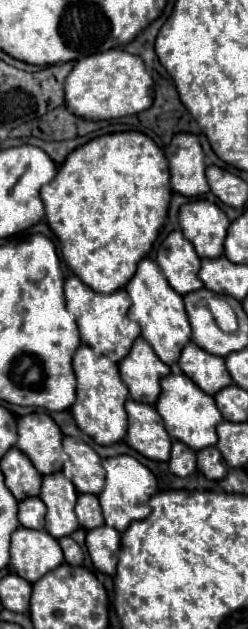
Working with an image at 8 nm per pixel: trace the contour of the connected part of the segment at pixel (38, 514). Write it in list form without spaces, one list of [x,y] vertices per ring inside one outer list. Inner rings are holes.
[[[39,497],[19,503],[19,523],[27,529],[45,529],[45,503]]]

